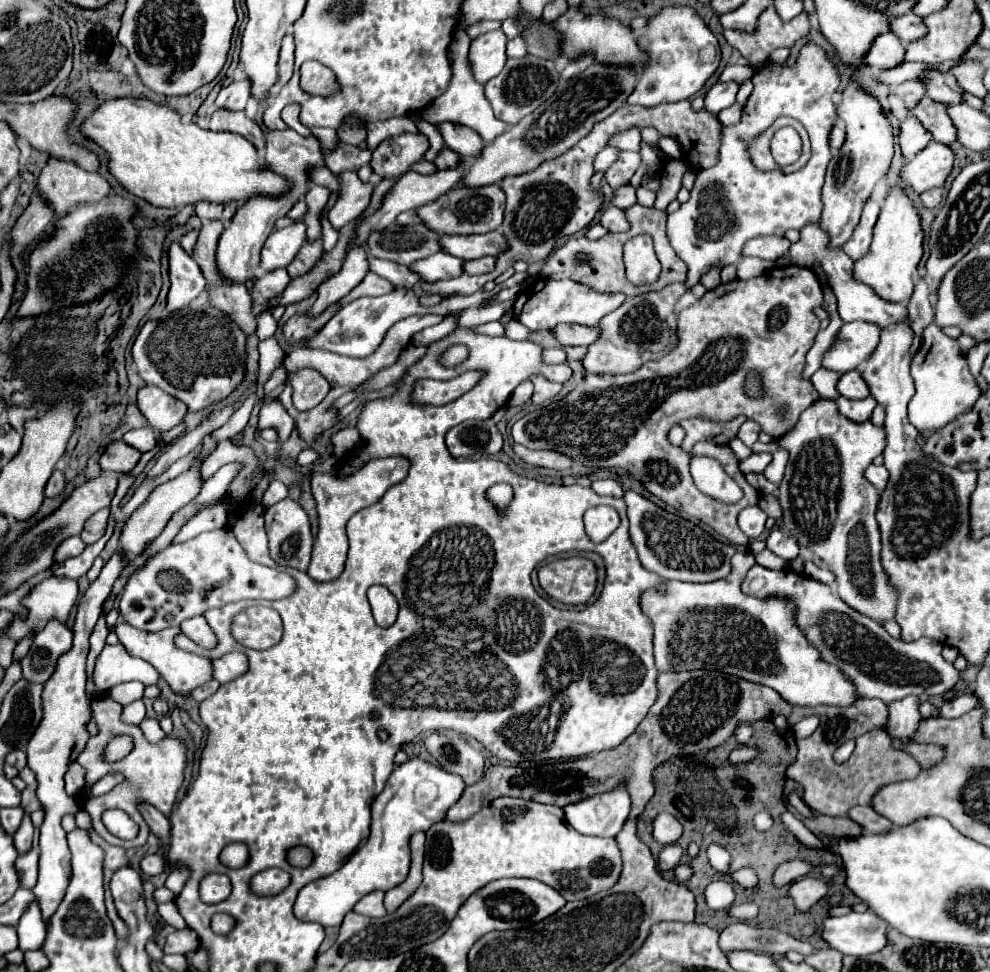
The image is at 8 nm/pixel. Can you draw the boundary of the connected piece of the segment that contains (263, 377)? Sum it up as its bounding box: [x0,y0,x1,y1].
[256,336,286,400]

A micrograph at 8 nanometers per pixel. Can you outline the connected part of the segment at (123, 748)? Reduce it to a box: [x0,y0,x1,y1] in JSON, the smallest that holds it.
[103,735,133,763]

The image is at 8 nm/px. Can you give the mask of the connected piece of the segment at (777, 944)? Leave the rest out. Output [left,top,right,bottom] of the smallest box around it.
[719,923,803,955]

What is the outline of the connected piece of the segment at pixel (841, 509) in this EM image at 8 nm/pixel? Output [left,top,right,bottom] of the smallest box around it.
[779,399,899,625]

